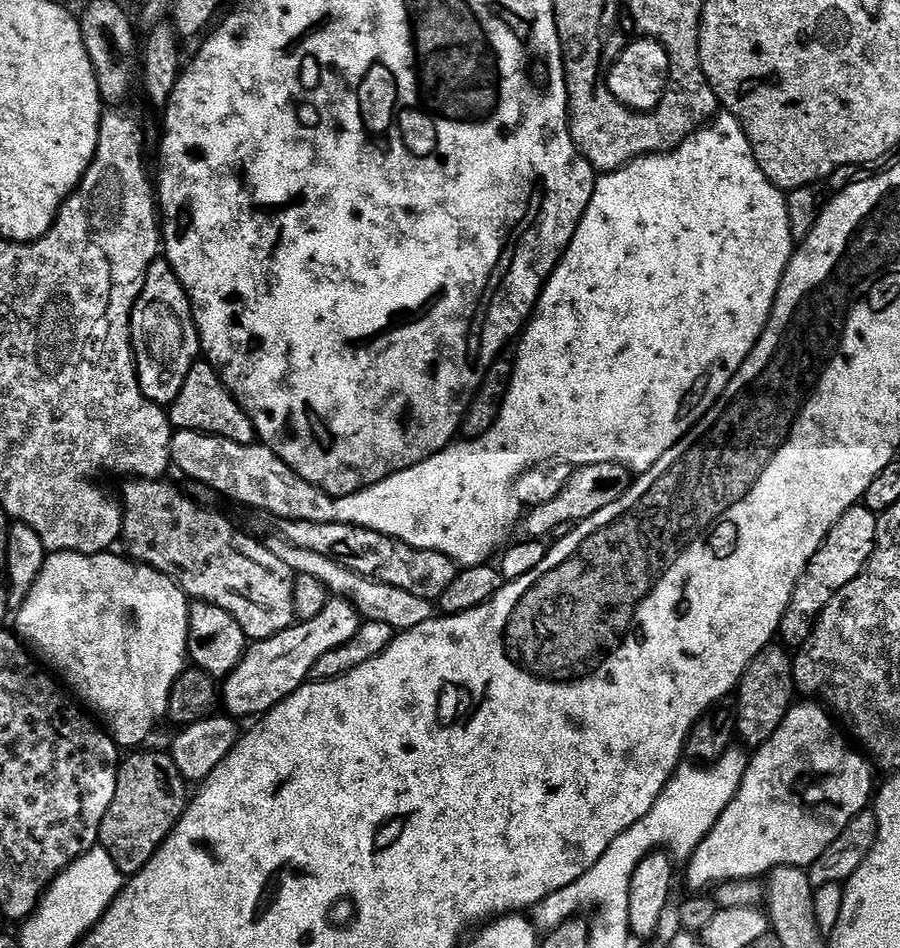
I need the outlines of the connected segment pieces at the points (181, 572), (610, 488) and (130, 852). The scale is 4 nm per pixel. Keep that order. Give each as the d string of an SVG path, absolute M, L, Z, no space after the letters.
M132 478L127 481L128 484L124 488L124 504L122 503L122 544L128 547L127 555L131 557L135 563L144 564L147 568L153 568L162 573L163 576L169 576L171 580L178 585L184 595L196 602L203 602L205 604L216 604L230 614L234 620L244 631L245 637L249 641L255 642L258 640L268 640L274 634L284 632L292 627L294 617L292 614L292 581L294 573L291 568L286 566L286 562L282 562L282 558L278 558L272 553L271 547L259 544L255 535L249 534L247 531L239 532L230 521L224 516L219 516L216 512L211 512L208 508L199 508L194 501L188 496L183 496L178 489L172 484L167 484L167 479L161 478L159 480L142 480L139 478Z
M585 464L577 467L570 474L570 482L566 482L566 486L562 486L562 490L558 490L550 502L542 502L542 506L527 513L523 535L528 538L548 538L551 532L559 533L565 526L575 526L581 520L598 514L598 510L606 510L606 506L617 500L629 486L629 475L627 477L623 472L615 464Z
M136 750L121 759L116 770L114 802L102 818L99 847L114 858L114 866L125 878L143 870L146 862L172 833L180 815L190 803L185 780L172 764L172 759L160 750Z

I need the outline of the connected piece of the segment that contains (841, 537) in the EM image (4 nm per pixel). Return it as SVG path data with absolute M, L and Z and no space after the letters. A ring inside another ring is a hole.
M863 503L848 508L846 514L838 518L814 558L808 560L804 572L796 579L790 606L780 623L778 640L785 649L799 650L808 641L820 611L828 605L830 598L834 598L834 594L838 594L842 586L854 582L854 578L858 578L858 574L867 566L876 545L877 519L877 513L865 508Z

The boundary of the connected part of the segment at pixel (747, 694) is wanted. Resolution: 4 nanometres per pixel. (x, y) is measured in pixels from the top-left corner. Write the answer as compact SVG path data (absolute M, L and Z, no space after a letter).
M780 646L765 648L750 662L738 685L740 701L737 702L736 708L734 707L734 719L739 743L741 740L748 750L761 748L786 718L788 709L794 703L792 692L794 693L794 681L789 653Z

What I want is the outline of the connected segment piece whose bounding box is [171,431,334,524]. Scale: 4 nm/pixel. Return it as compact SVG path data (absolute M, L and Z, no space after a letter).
M177 431L172 438L171 463L176 464L192 480L245 504L248 508L256 508L257 513L269 516L278 516L281 520L301 520L311 524L331 524L334 521L334 499L327 496L320 488L306 482L286 462L279 460L270 449L265 448L259 442L239 444L224 440L221 436L208 436L205 432L182 432Z

